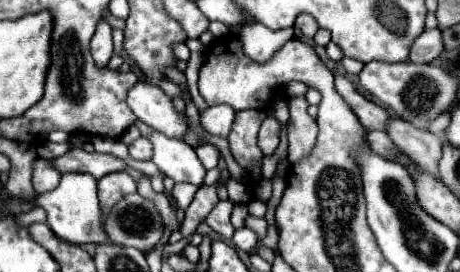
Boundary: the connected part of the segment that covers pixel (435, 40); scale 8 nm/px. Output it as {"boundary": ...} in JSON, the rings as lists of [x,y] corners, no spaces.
{"boundary":[[[425,30],[411,46],[409,52],[409,62],[413,64],[431,64],[431,60],[435,60],[439,54],[443,52],[443,44],[441,44],[441,32],[435,30]]]}

